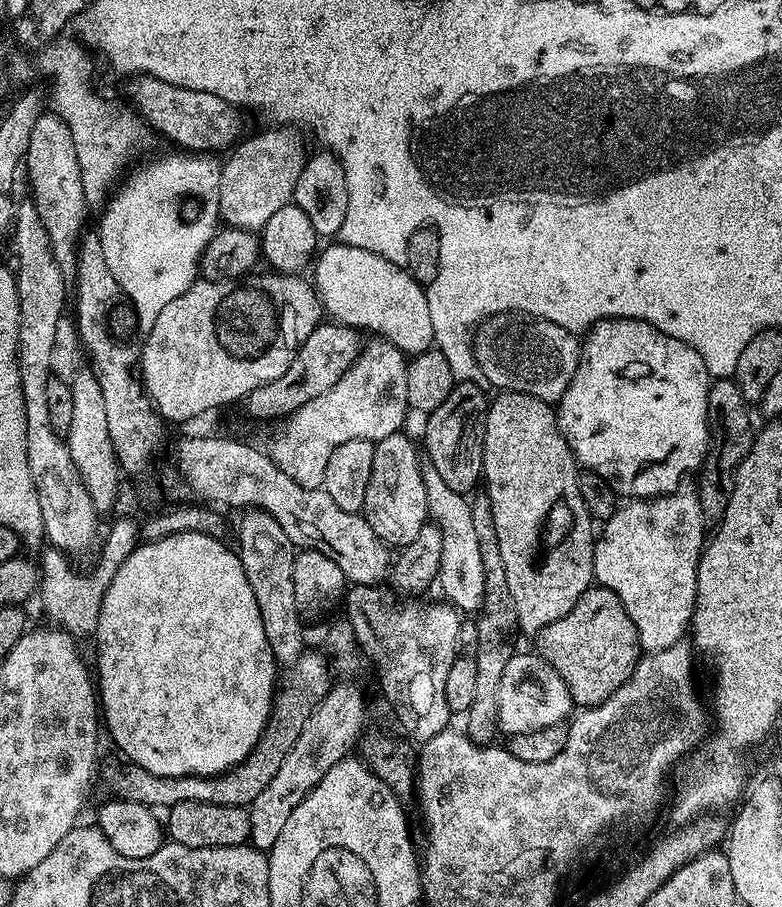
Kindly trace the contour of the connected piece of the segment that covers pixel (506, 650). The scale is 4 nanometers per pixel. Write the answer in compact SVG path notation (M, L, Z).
M480 494L477 500L471 501L472 517L474 518L474 531L478 537L478 550L482 552L482 574L484 575L484 597L482 606L478 615L475 617L476 629L478 630L478 646L474 653L474 659L478 666L476 675L474 702L470 702L466 713L468 719L468 728L466 735L478 745L488 746L493 743L492 740L498 736L498 725L496 718L498 714L498 686L502 686L502 673L506 671L506 665L510 658L515 656L518 651L516 645L516 636L518 637L518 610L514 610L514 598L510 594L510 585L506 583L506 566L502 566L502 553L498 550L498 530L494 530L494 514L488 501L487 495Z

